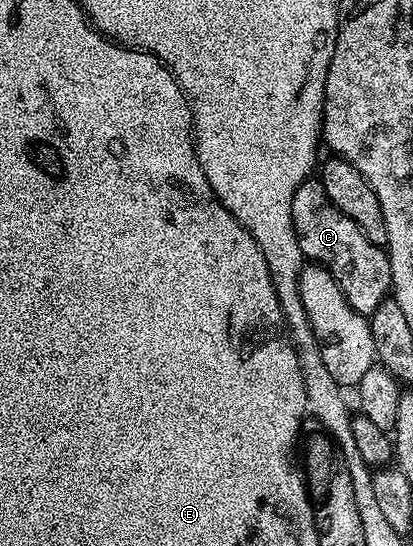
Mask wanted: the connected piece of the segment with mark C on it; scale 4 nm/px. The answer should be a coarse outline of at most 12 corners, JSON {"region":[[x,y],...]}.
{"region":[[321,181],[290,197],[303,259],[325,266],[358,314],[391,293],[390,256]]}

